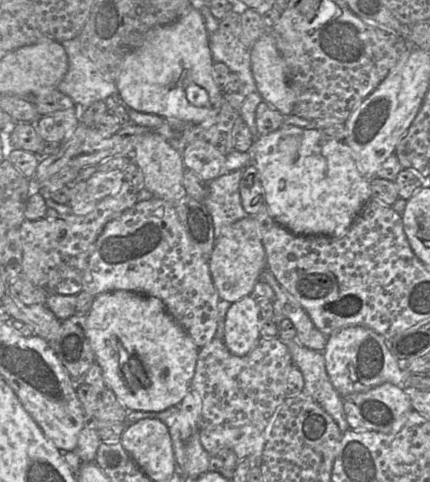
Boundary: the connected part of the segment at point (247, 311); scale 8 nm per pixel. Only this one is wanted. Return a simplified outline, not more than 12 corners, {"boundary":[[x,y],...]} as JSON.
{"boundary":[[253,295],[231,303],[224,343],[236,356],[257,345],[260,309]]}

